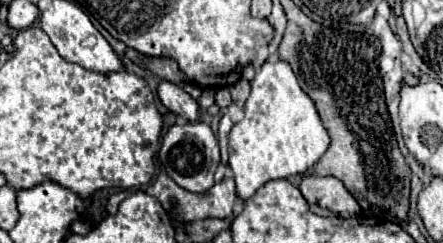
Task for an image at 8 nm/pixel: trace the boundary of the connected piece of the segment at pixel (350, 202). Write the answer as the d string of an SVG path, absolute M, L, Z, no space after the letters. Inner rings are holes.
M302 176L300 192L308 200L308 204L318 204L320 208L328 208L340 218L358 216L362 210L354 196L344 188L338 178L322 178L322 176Z

